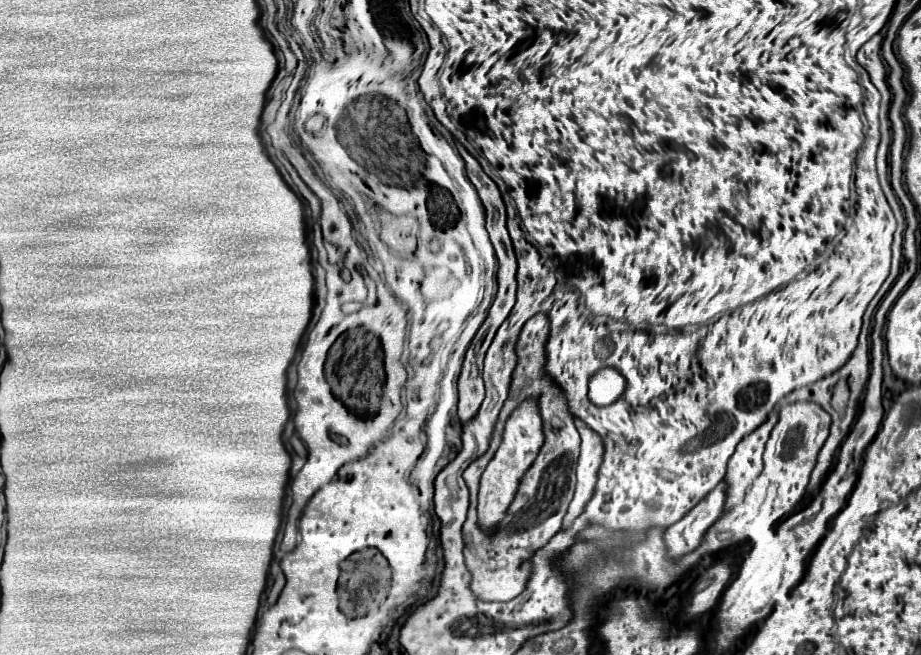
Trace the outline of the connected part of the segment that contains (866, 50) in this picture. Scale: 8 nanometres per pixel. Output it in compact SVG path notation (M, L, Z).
M876 34L874 38L870 38L860 50L858 50L858 62L868 70L870 74L870 80L872 84L880 90L882 94L882 102L880 102L880 132L882 132L882 140L880 140L880 148L878 148L878 174L880 174L880 184L882 184L882 190L888 198L888 204L898 220L898 214L896 212L902 212L902 206L900 206L900 200L896 198L892 186L890 186L890 178L888 178L888 148L890 148L890 120L888 120L888 108L890 108L890 100L892 100L892 94L888 90L888 84L886 84L886 68L884 68L884 62L880 58L880 44L882 44L882 36Z

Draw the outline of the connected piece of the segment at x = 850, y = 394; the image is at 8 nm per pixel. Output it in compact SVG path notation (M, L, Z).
M864 322L858 348L854 350L854 354L850 356L850 360L848 360L840 370L836 370L834 374L822 378L822 380L818 380L818 382L814 382L814 384L810 384L810 386L804 386L804 388L798 388L798 390L796 390L796 396L808 396L808 400L818 402L818 404L820 404L826 412L830 412L830 416L832 416L830 436L828 436L828 440L824 442L822 450L820 450L820 454L818 454L818 462L816 462L816 466L814 466L814 470L812 470L812 476L810 476L810 484L808 484L808 490L806 490L808 496L812 496L812 494L818 490L818 486L820 486L824 474L826 474L826 472L830 470L830 466L832 466L832 460L834 460L836 450L840 448L842 440L844 440L846 434L850 432L852 422L854 422L854 418L856 418L858 404L860 404L860 396L862 396L862 392L864 392L864 388L866 388L866 382L868 382L868 364L870 364L870 358L868 358L868 354L870 354L868 332L870 332L870 328L872 328L872 322Z

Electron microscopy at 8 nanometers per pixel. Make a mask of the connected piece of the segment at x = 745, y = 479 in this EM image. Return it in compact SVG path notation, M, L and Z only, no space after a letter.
M766 422L750 432L738 446L732 458L728 460L728 472L726 472L726 506L722 510L722 516L738 506L744 496L748 494L748 488L752 486L754 478L762 472L762 452L764 444L770 436L772 428L766 428Z

